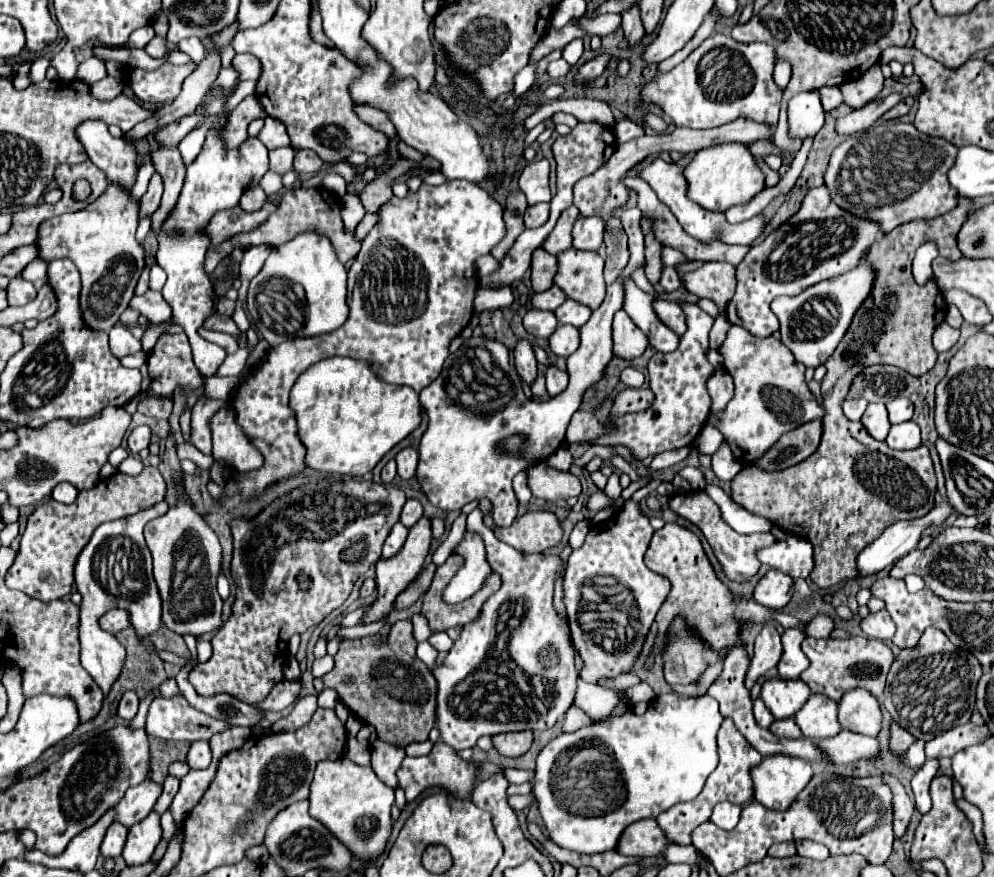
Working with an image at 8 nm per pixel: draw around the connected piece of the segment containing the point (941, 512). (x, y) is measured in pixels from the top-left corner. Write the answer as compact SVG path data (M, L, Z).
M940 503L928 515L912 521L896 521L892 523L876 541L872 541L860 555L858 555L858 577L874 575L888 565L896 563L900 557L910 553L918 541L922 531L928 525L936 525L944 521L952 511L950 503Z

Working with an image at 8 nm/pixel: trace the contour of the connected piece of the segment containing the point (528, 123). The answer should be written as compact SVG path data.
M566 99L566 101L550 101L542 105L536 113L532 113L524 122L527 131L530 131L542 121L546 121L552 113L564 111L572 113L578 121L586 123L600 123L606 127L612 127L616 123L614 113L610 111L608 103L598 101L598 99Z

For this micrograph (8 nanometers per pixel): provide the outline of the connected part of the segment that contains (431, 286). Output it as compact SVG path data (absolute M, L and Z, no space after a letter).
M446 181L438 187L422 183L418 191L408 191L402 199L394 195L376 215L378 223L364 237L362 249L348 271L348 321L332 333L290 339L272 347L262 367L258 367L258 371L236 391L234 409L238 423L266 461L260 471L234 473L238 477L238 487L246 497L260 495L272 481L286 479L304 469L304 447L296 435L296 421L288 407L288 397L298 375L310 365L334 355L366 361L378 379L392 385L408 385L416 393L440 375L444 359L450 353L450 341L462 333L474 315L474 297L480 287L474 267L476 259L488 255L506 235L502 205L486 189L468 181Z

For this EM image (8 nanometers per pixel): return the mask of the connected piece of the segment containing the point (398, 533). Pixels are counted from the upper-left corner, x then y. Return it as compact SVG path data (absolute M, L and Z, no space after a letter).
M396 523L396 525L392 527L392 531L390 531L390 535L388 535L386 543L384 543L382 557L384 557L384 559L388 559L388 557L396 555L396 553L402 549L402 545L404 545L406 535L408 535L408 529L404 529L404 525L402 525L402 523Z

